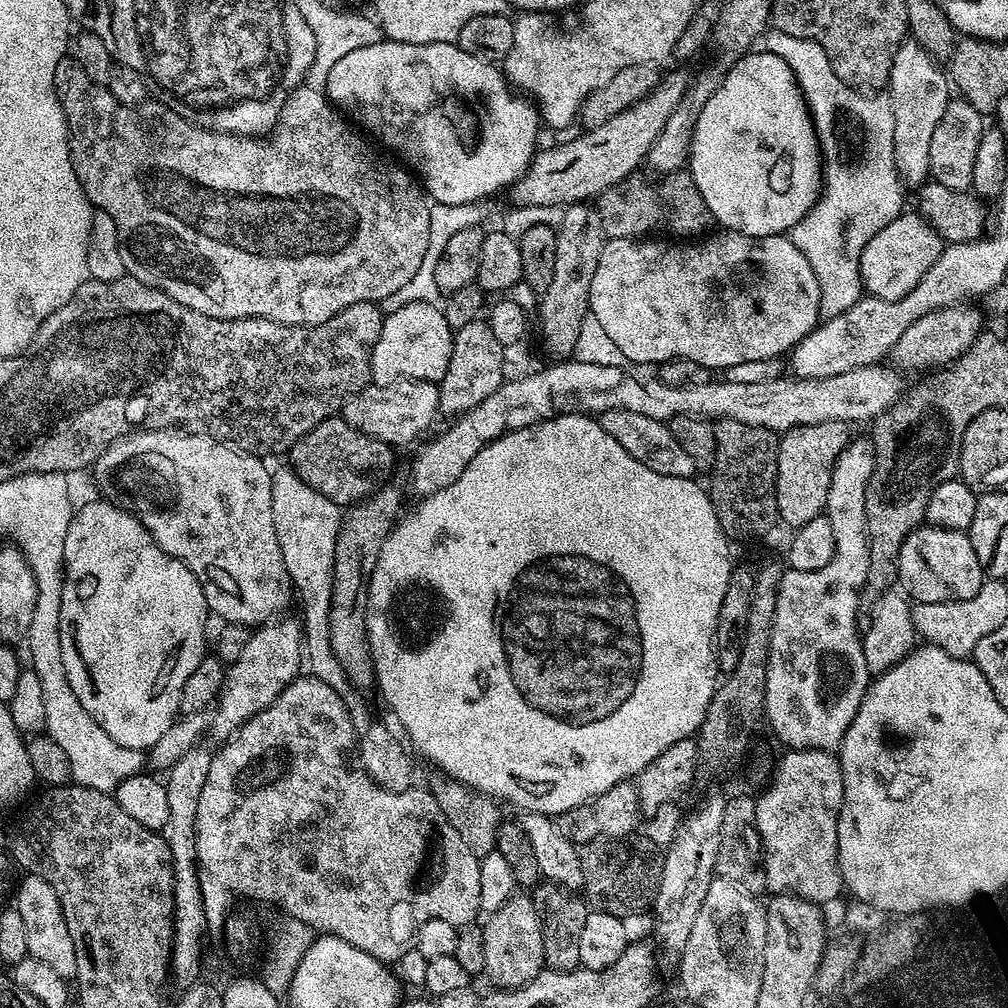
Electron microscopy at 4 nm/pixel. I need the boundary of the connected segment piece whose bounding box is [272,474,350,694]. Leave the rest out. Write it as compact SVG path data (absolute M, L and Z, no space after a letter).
M288 474L284 484L273 483L272 513L274 530L278 534L278 546L282 550L282 562L286 562L286 574L290 574L298 604L304 607L304 655L307 675L326 682L336 692L349 691L348 677L330 646L330 598L334 582L334 546L342 527L341 505L320 496L318 490L306 486L295 474Z

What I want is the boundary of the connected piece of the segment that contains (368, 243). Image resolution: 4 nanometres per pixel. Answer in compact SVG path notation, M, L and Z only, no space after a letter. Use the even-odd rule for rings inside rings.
M65 58L58 62L58 67L54 69L54 86L56 87L56 96L60 100L60 105L64 111L64 117L68 123L68 153L72 159L74 174L78 174L78 182L82 186L86 198L92 203L93 209L99 210L103 215L110 217L114 222L116 233L118 234L118 242L120 243L122 266L124 267L125 273L133 276L135 280L142 282L146 286L162 290L167 296L174 298L174 302L182 302L182 306L190 306L190 310L198 310L198 314L206 314L210 318L222 318L223 320L241 320L247 316L253 316L254 318L266 318L267 320L273 320L279 324L290 324L293 326L321 324L330 318L334 318L334 314L346 310L346 306L354 306L363 300L383 302L390 294L394 294L394 290L402 290L402 286L406 286L406 282L410 282L410 278L414 278L414 274L418 274L418 266L422 266L422 258L426 258L426 250L430 246L430 218L433 216L434 212L433 209L428 209L429 201L426 199L425 193L418 187L413 173L409 171L407 167L401 166L399 163L396 163L396 165L391 164L388 160L383 160L383 158L371 148L373 145L369 143L369 141L365 139L365 137L361 135L361 133L357 131L357 129L353 127L353 125L349 123L335 107L333 107L327 95L325 95L319 87L316 87L316 89L308 88L309 86L301 86L288 95L286 102L280 111L280 117L276 119L276 126L270 132L272 140L268 140L269 138L232 135L229 132L213 132L210 128L200 128L197 124L191 124L186 118L182 118L174 110L170 110L166 105L159 102L145 102L143 104L133 105L118 102L114 98L114 94L110 94L110 90L107 86L95 84L90 78L90 74L86 74L86 70L82 70L82 66L75 64L71 58Z

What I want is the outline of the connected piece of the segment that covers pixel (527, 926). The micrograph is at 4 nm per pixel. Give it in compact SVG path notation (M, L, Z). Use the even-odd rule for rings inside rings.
M513 894L501 908L483 921L486 942L486 966L483 975L497 989L517 988L534 978L544 968L540 915L531 895Z

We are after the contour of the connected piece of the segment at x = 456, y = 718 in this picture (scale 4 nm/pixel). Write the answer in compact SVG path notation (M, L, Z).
M570 414L569 416L555 416L552 420L543 420L541 424L536 424L533 428L507 432L505 436L490 441L468 463L466 470L462 470L462 474L454 483L438 490L433 496L423 497L419 501L420 505L408 517L405 515L393 527L392 533L382 542L382 550L376 555L376 562L370 569L368 597L366 598L366 634L372 655L372 669L376 671L374 684L377 689L380 687L385 702L392 707L397 722L404 727L405 733L403 732L403 735L406 737L407 743L413 749L416 747L430 763L436 764L432 766L435 766L444 775L462 782L468 788L475 788L477 792L483 792L484 795L491 796L500 802L509 800L510 803L524 808L520 810L525 813L555 818L566 810L577 808L579 804L585 804L593 796L610 790L610 786L614 786L618 781L632 780L639 776L643 768L650 766L650 762L654 762L654 758L658 758L658 754L662 754L662 750L666 750L666 746L674 746L674 742L695 737L699 733L700 723L704 721L706 710L716 692L718 683L714 647L716 627L718 626L722 598L725 597L727 583L730 582L734 567L732 552L728 549L730 541L718 522L718 514L712 505L712 497L701 485L699 488L695 484L696 482L692 478L674 478L670 474L658 474L658 470L650 470L650 466L638 462L638 458L630 458L630 454L626 454L626 450L622 450L622 446L618 446L618 442L614 442L614 438L610 438L610 434L606 434L606 430L602 430L599 419L588 414L583 416Z

